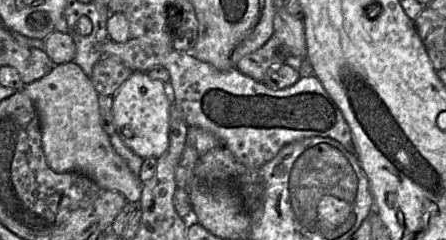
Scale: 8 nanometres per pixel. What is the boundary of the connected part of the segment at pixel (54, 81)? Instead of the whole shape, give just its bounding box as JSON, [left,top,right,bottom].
[23,62,143,203]

